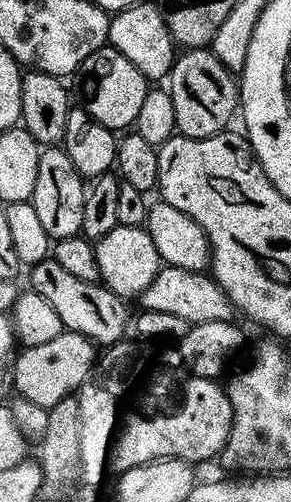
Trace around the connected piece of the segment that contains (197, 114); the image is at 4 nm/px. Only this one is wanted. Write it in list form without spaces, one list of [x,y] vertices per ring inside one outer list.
[[[185,49],[172,64],[166,79],[168,95],[174,100],[176,129],[185,138],[205,138],[221,133],[238,110],[240,87],[235,73],[227,70],[211,49]]]

